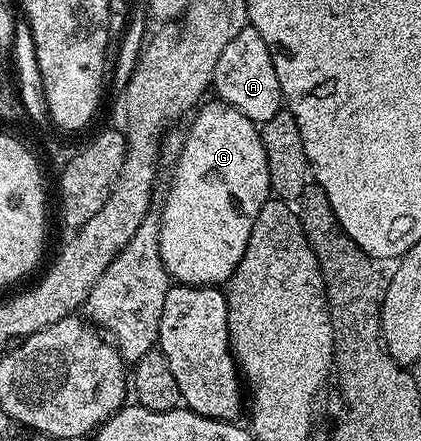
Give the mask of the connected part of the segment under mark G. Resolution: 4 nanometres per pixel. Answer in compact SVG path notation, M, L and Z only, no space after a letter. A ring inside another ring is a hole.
M211 99L200 104L191 119L191 130L183 141L171 190L163 201L163 221L158 222L159 250L167 276L172 282L192 287L219 287L233 275L237 263L241 263L253 223L257 223L257 211L261 211L263 204L272 196L269 163L261 143L260 126L241 115L237 107Z

